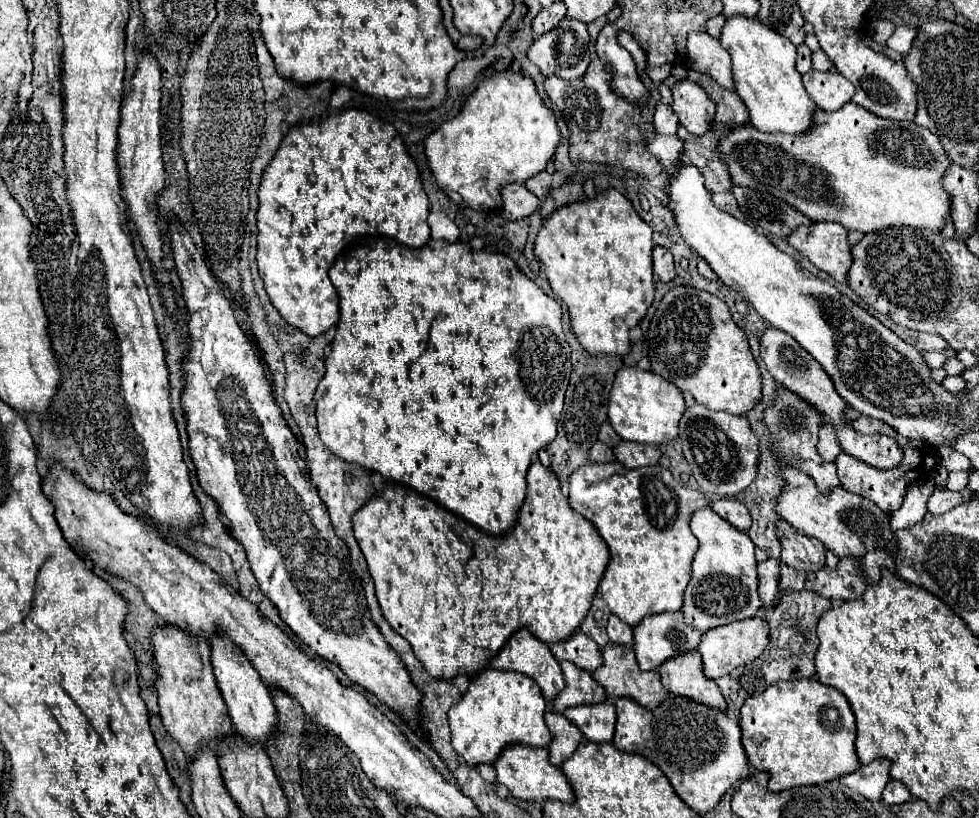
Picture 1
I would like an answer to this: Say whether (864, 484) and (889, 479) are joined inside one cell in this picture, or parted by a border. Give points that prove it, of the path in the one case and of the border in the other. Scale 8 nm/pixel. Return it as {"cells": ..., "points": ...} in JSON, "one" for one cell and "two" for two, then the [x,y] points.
{"cells":"one","points":[[866,483]]}

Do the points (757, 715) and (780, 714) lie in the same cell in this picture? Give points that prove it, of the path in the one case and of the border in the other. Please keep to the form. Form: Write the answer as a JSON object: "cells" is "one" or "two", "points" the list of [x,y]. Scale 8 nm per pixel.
{"cells":"one","points":[[768,714]]}

